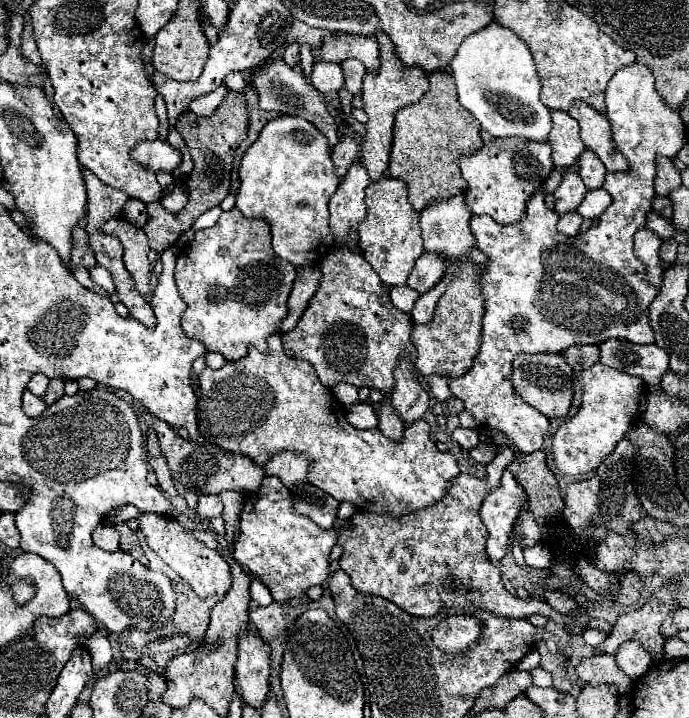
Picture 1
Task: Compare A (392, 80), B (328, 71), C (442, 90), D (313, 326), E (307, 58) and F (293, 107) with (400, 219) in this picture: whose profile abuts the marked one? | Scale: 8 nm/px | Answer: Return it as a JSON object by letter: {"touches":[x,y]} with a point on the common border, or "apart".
{"A":{"touches":[377,178]},"B":"apart","C":{"touches":[406,190]},"D":{"touches":[373,268]},"E":"apart","F":"apart"}

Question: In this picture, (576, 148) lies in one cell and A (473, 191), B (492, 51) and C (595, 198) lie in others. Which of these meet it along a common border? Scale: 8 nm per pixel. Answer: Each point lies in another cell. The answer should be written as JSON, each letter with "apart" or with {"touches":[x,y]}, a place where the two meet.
{"A":{"touches":[550,154]},"B":{"touches":[551,125]},"C":"apart"}

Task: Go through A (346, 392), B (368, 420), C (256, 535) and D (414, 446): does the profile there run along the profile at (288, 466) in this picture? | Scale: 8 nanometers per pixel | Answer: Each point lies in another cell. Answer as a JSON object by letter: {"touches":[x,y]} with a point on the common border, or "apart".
{"A":"apart","B":"apart","C":{"touches":[280,481]},"D":{"touches":[294,451]}}

